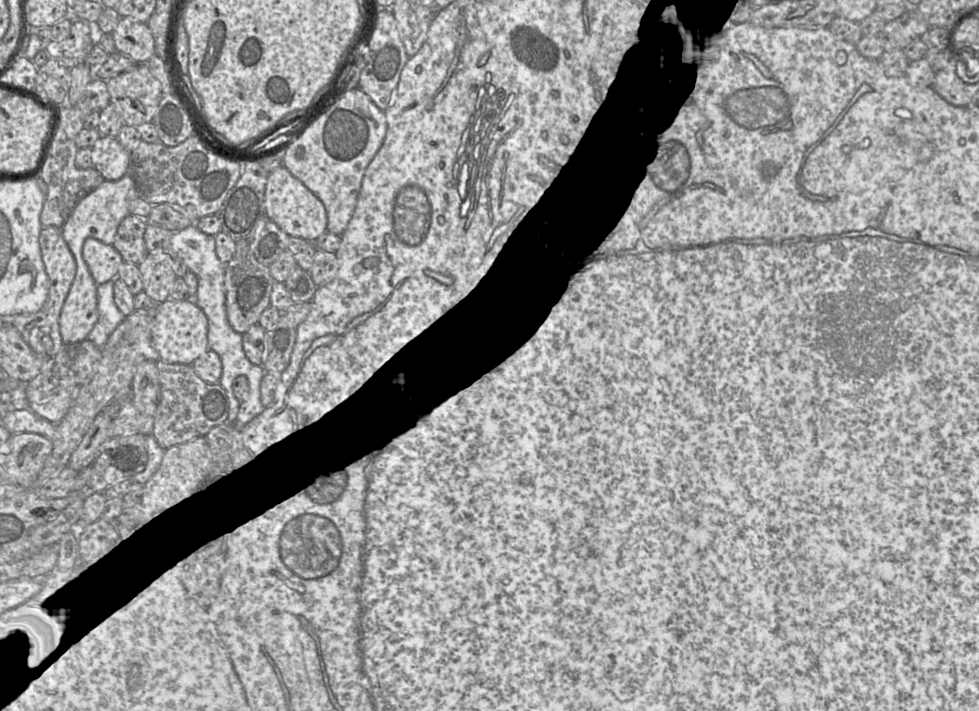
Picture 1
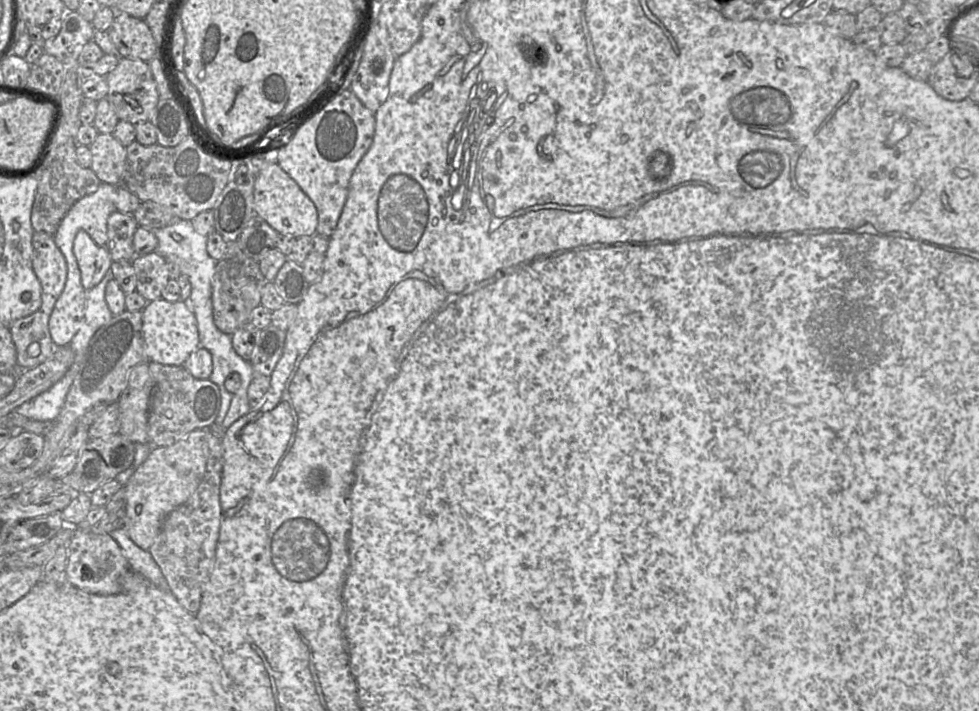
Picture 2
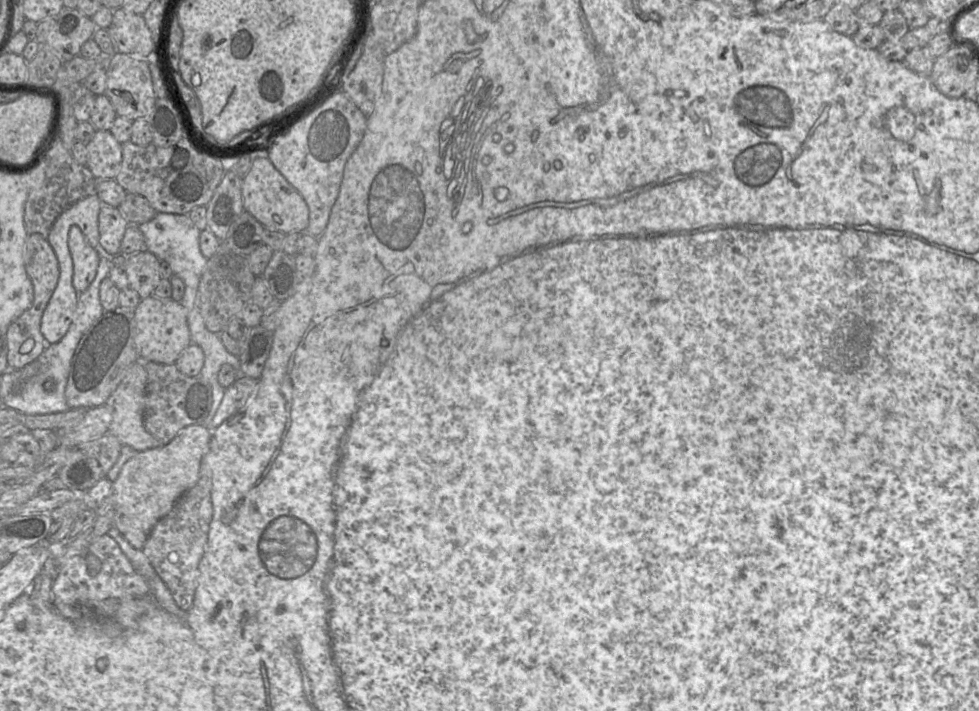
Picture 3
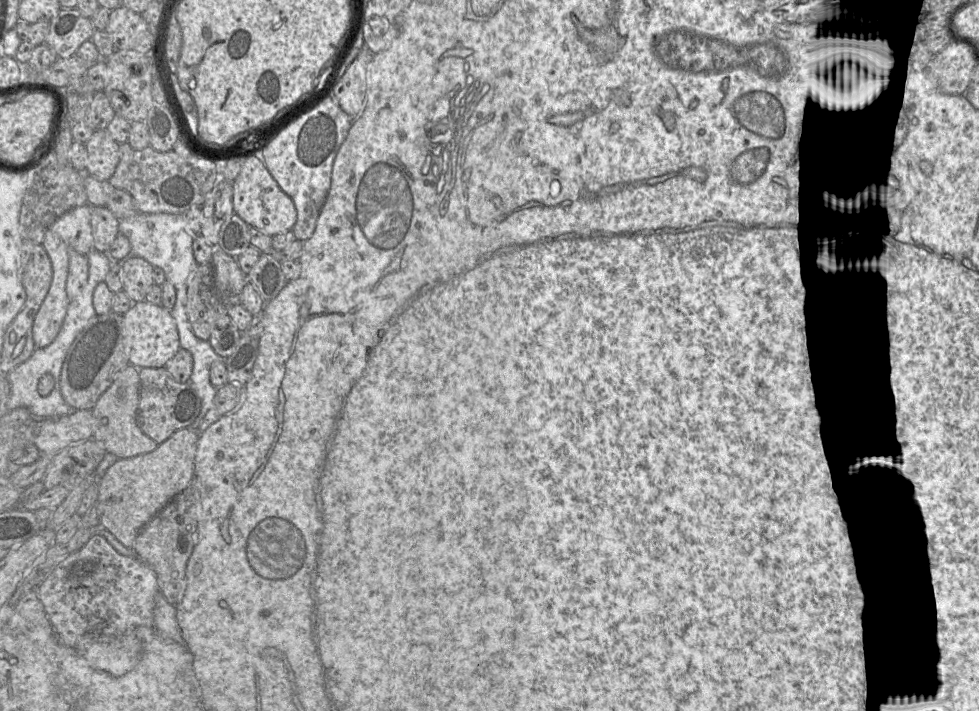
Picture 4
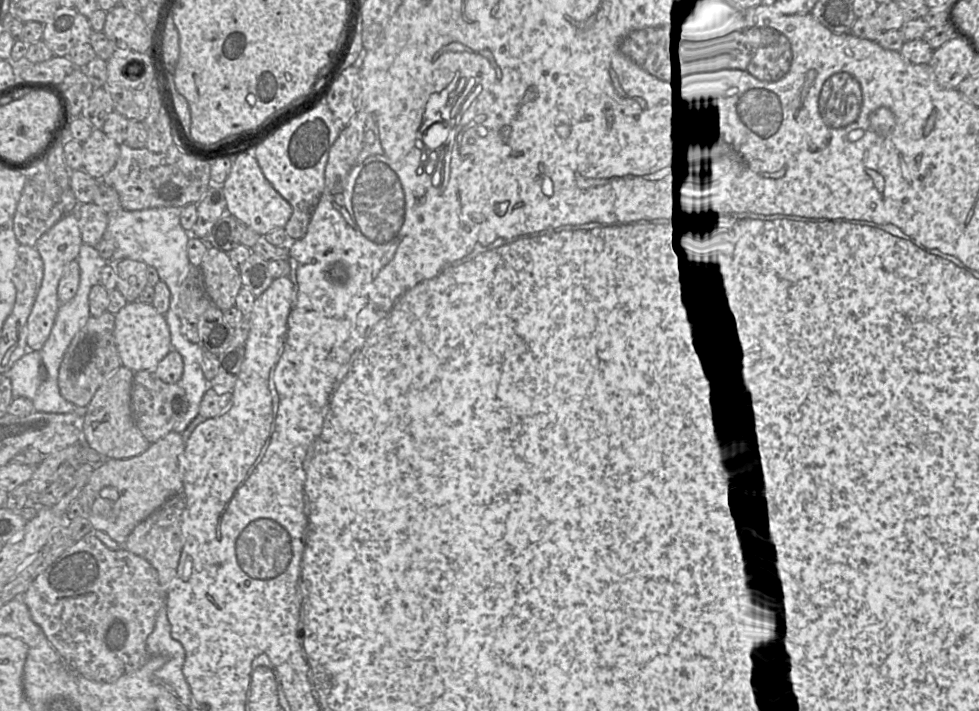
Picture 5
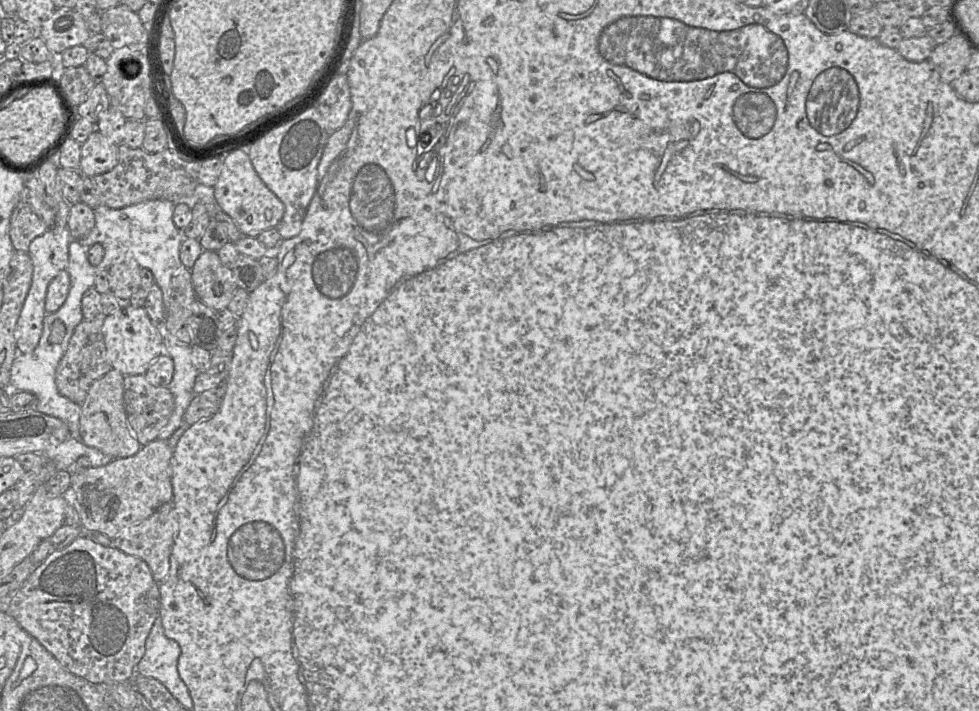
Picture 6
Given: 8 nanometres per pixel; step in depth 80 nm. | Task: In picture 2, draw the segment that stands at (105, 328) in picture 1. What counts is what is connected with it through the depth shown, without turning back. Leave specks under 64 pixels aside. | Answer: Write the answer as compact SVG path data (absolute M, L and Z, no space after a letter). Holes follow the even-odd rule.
M109 270L98 285L86 290L86 307L82 326L69 344L74 352L85 350L92 336L113 317L105 301L106 285L112 279L113 274Z

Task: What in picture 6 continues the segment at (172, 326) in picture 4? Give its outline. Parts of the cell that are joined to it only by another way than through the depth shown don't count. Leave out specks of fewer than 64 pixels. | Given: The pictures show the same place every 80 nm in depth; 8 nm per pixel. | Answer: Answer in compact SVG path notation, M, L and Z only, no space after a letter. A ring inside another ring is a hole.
M123 303L120 309L103 316L102 332L112 369L124 376L144 375L149 366L164 353L164 331L148 317L143 307Z

